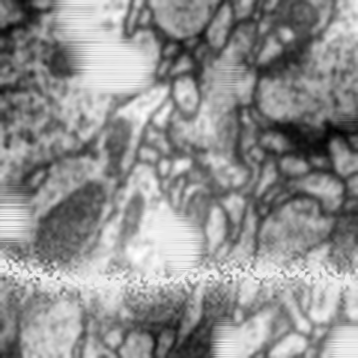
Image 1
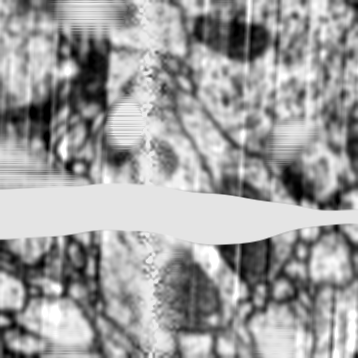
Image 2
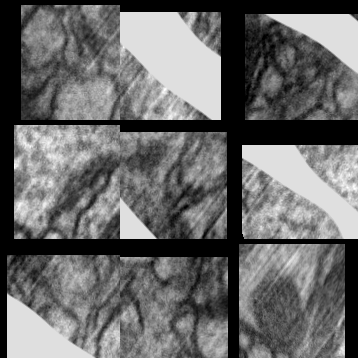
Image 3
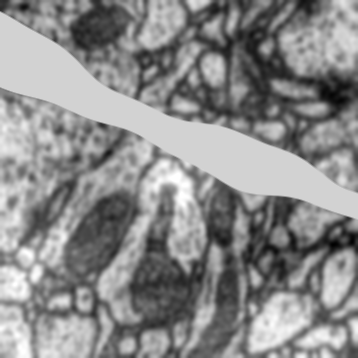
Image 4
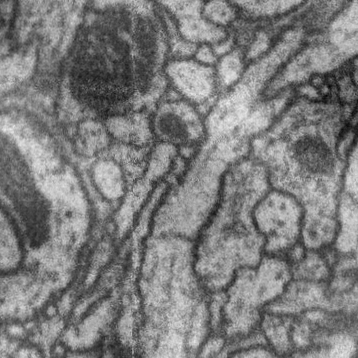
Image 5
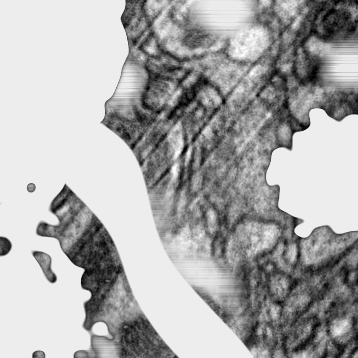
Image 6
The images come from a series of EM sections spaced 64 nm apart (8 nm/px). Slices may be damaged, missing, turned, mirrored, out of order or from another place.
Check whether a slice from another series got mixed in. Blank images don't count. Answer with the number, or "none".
5

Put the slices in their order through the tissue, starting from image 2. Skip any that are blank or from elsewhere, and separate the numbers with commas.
2, 4, 1, 3, 6

